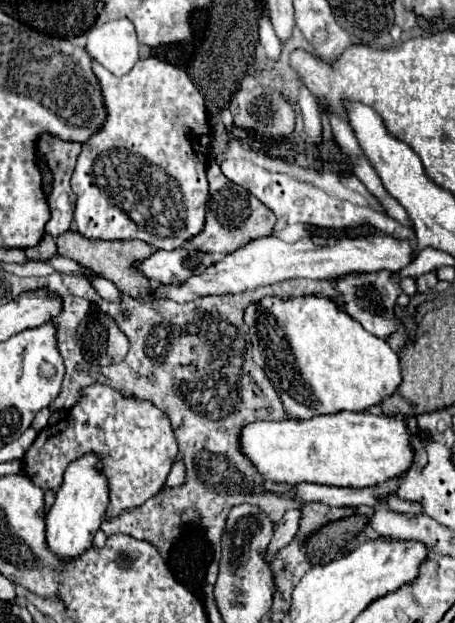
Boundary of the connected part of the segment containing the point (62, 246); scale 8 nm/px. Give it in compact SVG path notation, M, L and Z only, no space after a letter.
M67 231L65 235L57 237L57 253L61 257L69 257L77 261L79 265L85 265L91 269L95 275L113 281L123 293L127 293L133 299L147 299L153 293L153 283L137 269L137 261L145 261L155 249L149 247L147 243L133 241L133 243L117 243L117 241L91 241L85 239L83 235L77 235L73 231Z

